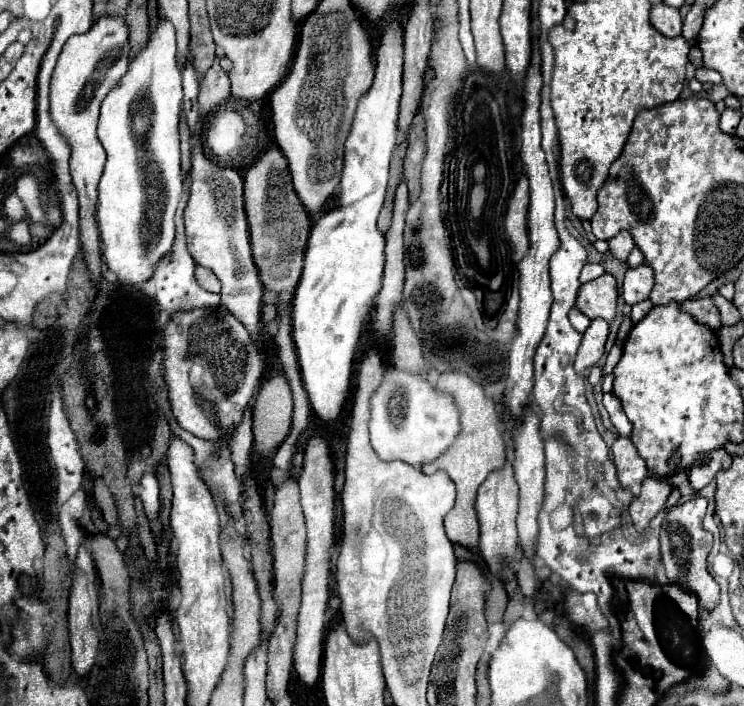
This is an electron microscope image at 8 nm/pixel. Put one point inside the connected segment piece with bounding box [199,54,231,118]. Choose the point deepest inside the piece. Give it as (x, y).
(214, 88)

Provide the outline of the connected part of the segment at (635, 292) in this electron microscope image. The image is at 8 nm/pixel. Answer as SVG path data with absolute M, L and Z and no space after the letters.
M641 264L633 270L627 270L625 282L623 282L623 300L633 306L643 300L649 300L649 294L653 290L653 270L647 264Z

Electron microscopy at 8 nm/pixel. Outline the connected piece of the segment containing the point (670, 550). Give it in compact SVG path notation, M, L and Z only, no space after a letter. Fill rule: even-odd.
M695 496L689 502L679 504L669 512L665 512L665 520L661 526L661 556L663 556L669 582L695 594L699 598L699 606L711 610L719 602L721 588L707 572L707 554L711 552L713 536L703 528L705 510L707 510L707 498Z

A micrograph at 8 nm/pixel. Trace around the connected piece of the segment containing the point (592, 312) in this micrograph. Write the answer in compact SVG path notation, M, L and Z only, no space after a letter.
M603 274L591 282L585 282L581 286L581 292L577 296L577 308L593 318L603 318L611 322L615 318L615 306L617 306L617 286L615 278L611 274Z

